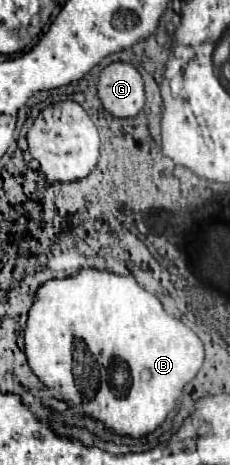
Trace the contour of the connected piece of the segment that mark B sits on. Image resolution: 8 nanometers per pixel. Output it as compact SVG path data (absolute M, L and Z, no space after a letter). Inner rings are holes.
M82 269L74 277L52 279L48 283L44 283L38 289L34 307L30 309L24 333L26 333L26 357L28 357L28 365L34 371L34 375L44 383L46 389L58 391L60 397L66 401L68 407L80 409L86 417L90 417L94 421L100 421L108 431L112 431L112 433L116 433L120 437L132 437L132 439L142 439L142 437L150 435L150 433L154 433L166 421L166 417L176 407L176 399L182 397L184 387L196 377L196 373L200 371L202 361L204 361L202 341L182 321L178 321L172 315L168 315L156 295L148 293L146 289L142 289L136 283L136 279L130 277L130 275L116 275L116 273L108 273L108 271L96 271L96 269Z

